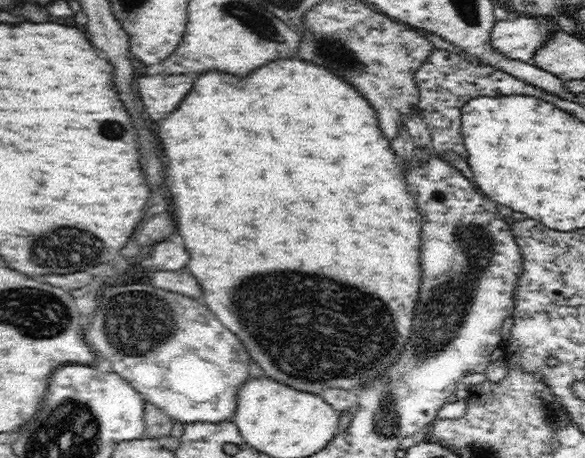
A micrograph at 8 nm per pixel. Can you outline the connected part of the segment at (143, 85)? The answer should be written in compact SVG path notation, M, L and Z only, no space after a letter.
M160 73L152 76L141 76L138 80L140 98L146 104L146 112L152 120L162 120L170 116L178 108L178 104L184 100L184 96L192 90L196 82L196 76L180 74Z

